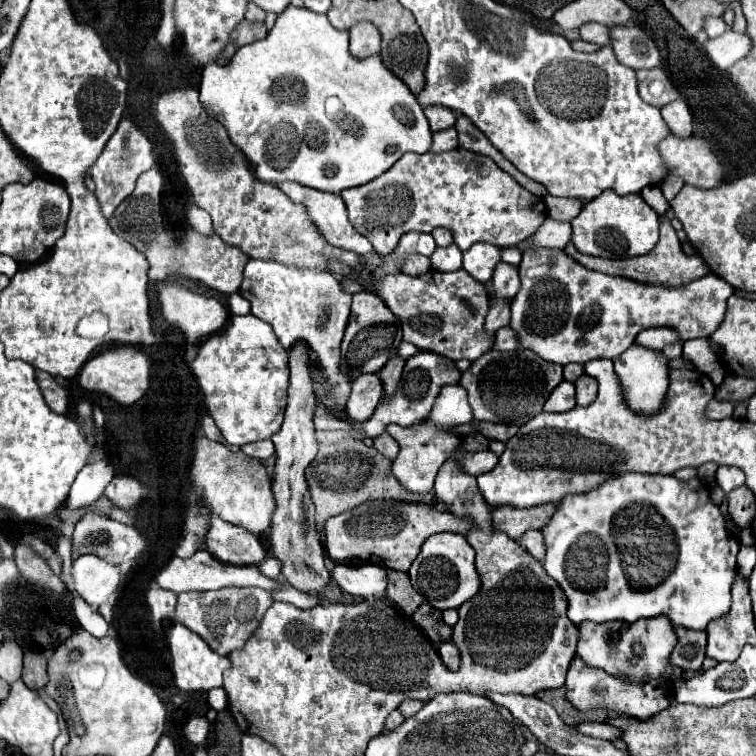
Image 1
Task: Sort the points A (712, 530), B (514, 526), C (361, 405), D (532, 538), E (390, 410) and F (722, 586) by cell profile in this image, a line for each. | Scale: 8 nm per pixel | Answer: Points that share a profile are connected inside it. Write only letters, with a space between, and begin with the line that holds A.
A F
B
C
D
E

